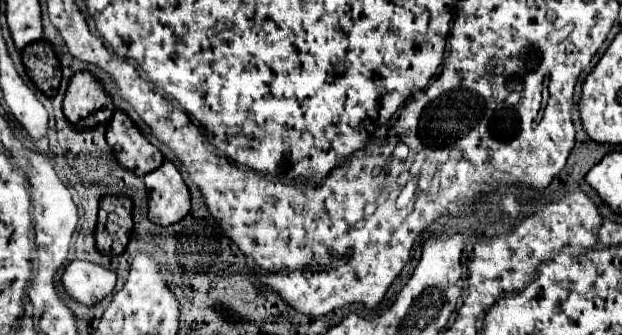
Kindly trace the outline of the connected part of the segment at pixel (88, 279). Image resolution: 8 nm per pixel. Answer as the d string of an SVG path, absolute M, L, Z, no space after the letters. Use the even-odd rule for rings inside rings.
M76 259L66 267L62 283L78 303L94 305L114 291L116 273L92 261Z

